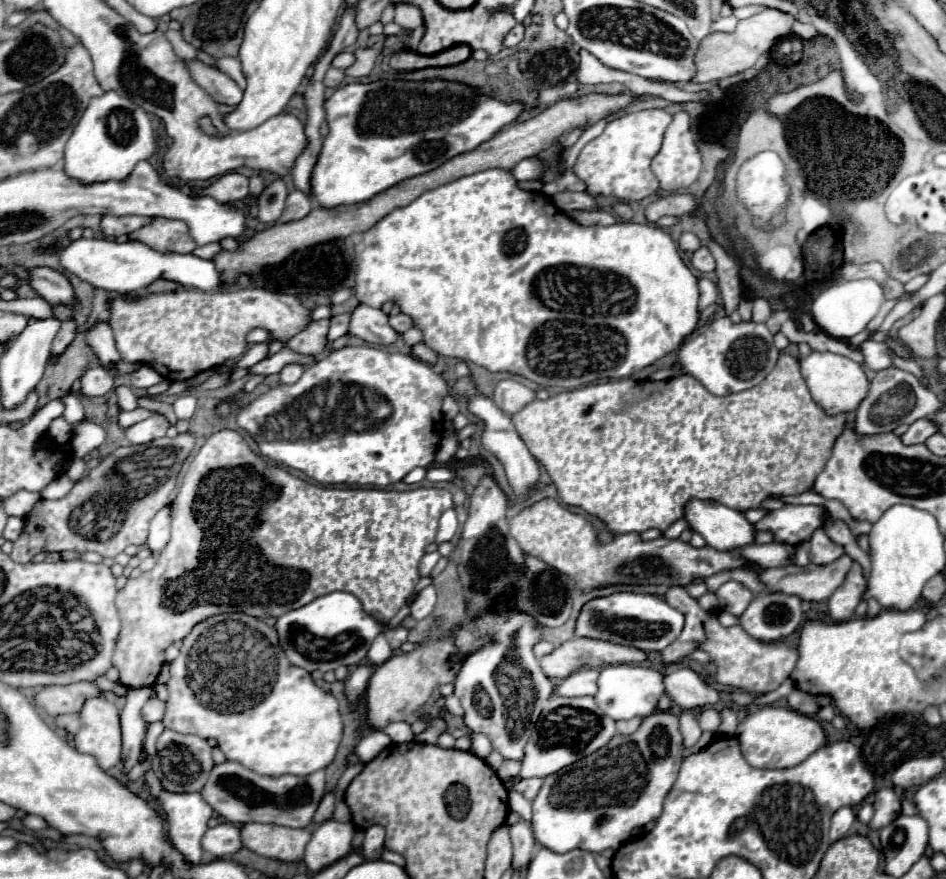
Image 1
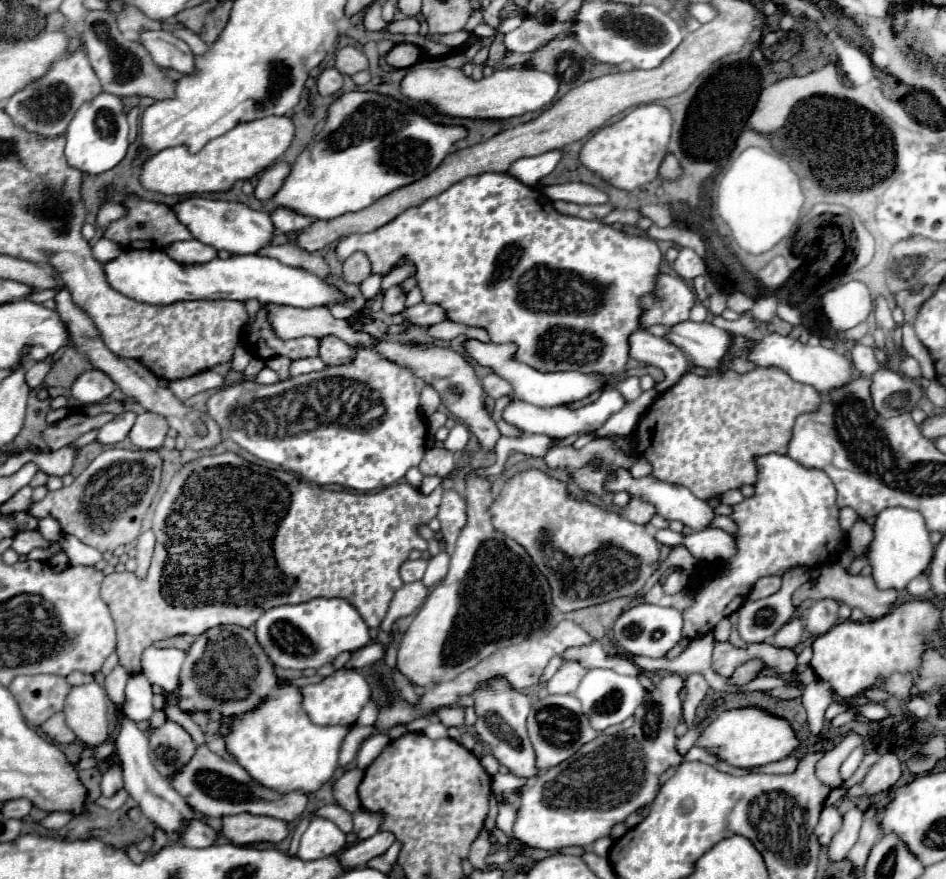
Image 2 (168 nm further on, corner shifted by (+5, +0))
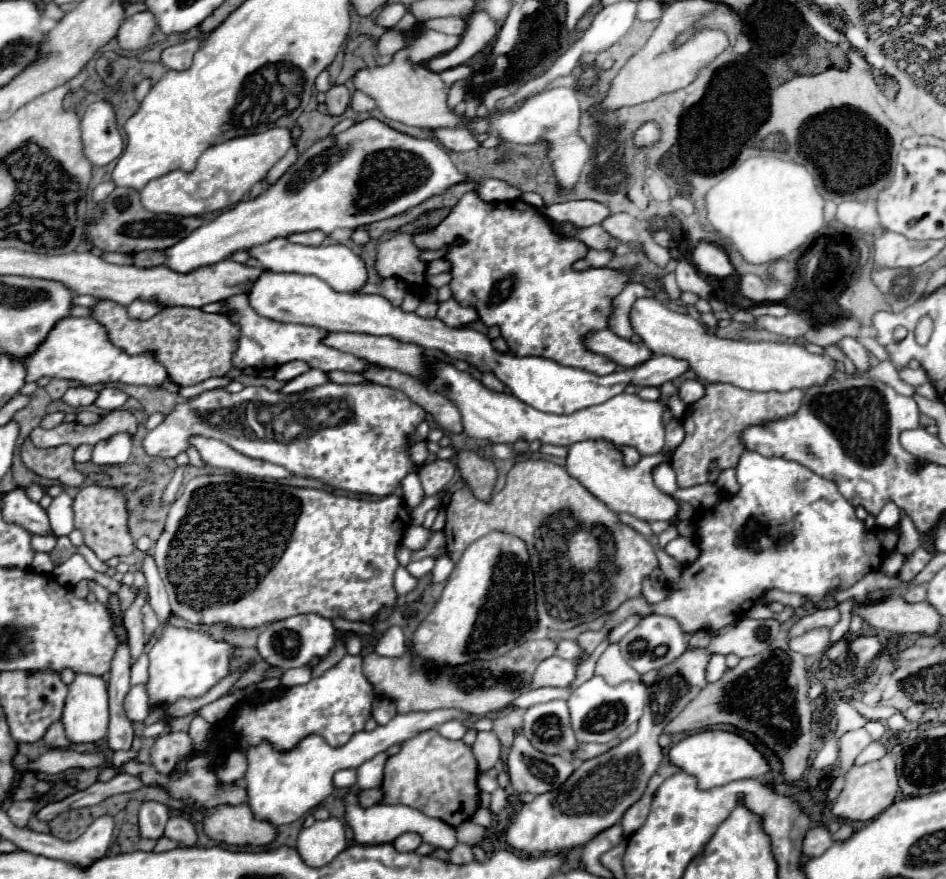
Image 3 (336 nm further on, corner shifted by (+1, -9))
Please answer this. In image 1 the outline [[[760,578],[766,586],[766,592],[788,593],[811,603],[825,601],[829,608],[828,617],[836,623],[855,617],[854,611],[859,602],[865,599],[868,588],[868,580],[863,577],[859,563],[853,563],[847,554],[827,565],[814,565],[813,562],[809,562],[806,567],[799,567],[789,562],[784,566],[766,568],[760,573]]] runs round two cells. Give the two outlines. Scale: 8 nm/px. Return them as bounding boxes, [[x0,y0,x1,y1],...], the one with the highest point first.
[[760,554,852,603],[826,562,868,623]]

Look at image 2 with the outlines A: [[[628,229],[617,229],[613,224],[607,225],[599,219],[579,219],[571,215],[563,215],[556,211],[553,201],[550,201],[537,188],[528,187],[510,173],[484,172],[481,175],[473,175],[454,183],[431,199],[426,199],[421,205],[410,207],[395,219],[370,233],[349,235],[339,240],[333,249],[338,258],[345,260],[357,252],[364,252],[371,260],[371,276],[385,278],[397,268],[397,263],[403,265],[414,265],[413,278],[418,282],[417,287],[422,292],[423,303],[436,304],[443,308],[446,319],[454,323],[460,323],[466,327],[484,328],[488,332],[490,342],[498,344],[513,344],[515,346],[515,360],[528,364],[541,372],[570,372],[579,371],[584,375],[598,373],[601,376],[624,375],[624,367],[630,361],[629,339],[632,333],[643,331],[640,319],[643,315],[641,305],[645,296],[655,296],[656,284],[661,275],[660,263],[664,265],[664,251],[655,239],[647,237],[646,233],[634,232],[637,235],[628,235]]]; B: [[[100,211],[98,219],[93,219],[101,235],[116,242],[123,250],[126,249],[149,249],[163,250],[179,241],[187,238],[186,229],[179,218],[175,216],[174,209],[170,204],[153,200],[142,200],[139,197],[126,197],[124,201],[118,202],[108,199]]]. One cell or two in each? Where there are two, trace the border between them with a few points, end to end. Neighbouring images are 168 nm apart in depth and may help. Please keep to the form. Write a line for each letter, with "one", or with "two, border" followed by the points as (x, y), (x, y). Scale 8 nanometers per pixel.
A: one
B: two, border (122, 202), (125, 210), (124, 215), (114, 220), (101, 231)

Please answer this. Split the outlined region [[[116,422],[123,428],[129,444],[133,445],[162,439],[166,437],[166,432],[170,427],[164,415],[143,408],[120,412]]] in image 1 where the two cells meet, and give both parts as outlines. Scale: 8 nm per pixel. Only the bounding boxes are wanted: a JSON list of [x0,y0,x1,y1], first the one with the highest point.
[[116,408,153,430],[124,412,170,445]]

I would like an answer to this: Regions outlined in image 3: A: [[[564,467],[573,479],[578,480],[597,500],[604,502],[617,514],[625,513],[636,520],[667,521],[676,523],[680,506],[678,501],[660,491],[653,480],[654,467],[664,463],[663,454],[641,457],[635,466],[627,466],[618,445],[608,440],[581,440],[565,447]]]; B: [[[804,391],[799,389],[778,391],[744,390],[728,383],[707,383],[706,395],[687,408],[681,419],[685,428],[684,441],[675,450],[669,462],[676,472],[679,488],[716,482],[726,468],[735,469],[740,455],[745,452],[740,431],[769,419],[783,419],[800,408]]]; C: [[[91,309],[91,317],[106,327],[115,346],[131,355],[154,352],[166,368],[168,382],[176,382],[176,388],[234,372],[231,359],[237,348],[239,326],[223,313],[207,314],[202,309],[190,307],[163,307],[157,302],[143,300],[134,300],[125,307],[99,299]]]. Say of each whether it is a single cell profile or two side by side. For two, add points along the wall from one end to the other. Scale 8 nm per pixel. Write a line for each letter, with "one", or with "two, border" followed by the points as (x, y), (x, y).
A: one
B: one
C: two, border (162, 306), (154, 315), (147, 319), (130, 317), (126, 313), (126, 307)

